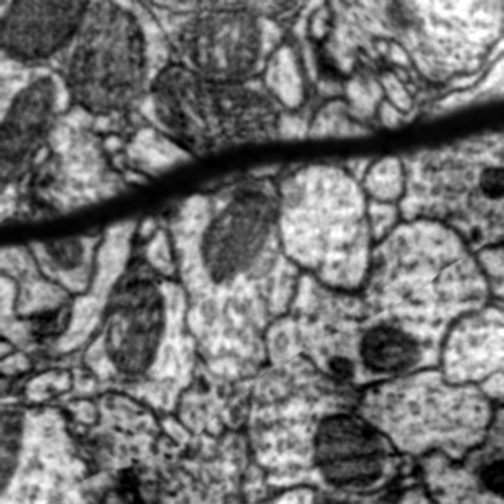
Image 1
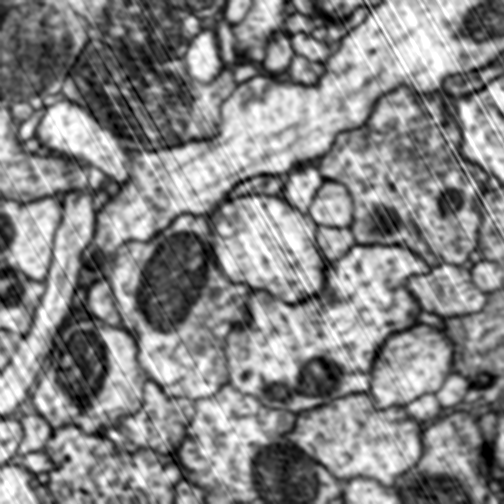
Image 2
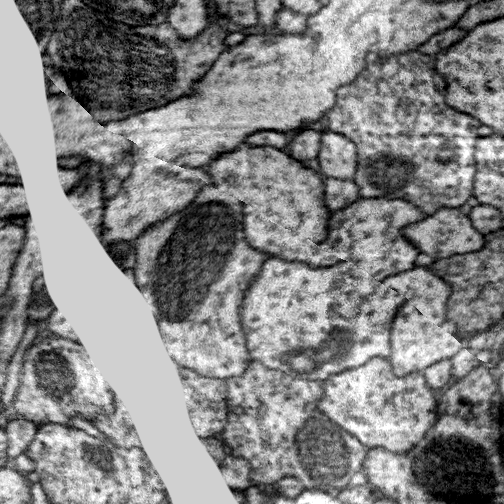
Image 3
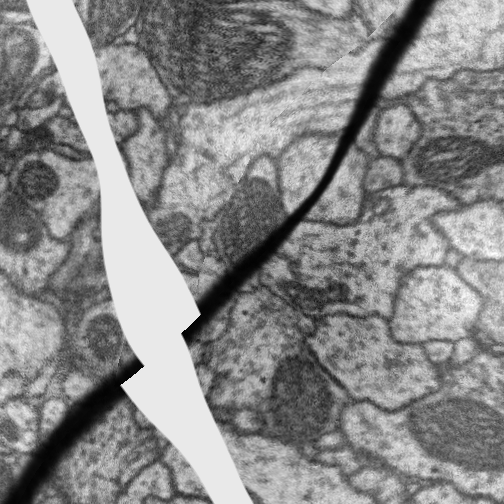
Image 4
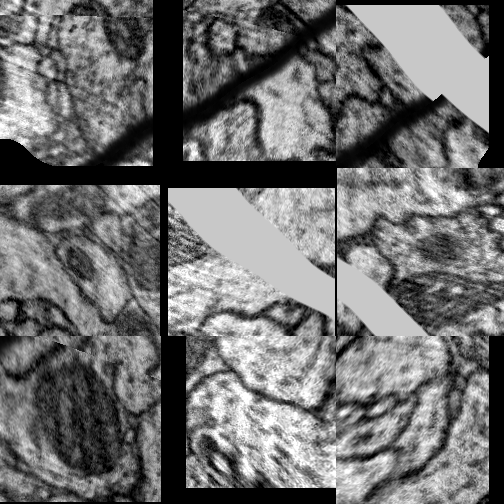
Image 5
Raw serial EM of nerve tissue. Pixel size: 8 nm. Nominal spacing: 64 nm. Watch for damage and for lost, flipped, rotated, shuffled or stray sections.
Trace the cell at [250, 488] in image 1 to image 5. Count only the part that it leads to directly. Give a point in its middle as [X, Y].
[223, 38]

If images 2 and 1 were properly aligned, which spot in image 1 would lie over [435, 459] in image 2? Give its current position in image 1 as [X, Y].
[500, 435]

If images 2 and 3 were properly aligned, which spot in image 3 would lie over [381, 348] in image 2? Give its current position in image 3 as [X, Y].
[406, 311]

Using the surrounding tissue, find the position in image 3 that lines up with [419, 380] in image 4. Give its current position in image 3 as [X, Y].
[414, 415]

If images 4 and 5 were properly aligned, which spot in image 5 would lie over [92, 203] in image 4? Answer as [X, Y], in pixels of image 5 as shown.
[371, 503]

